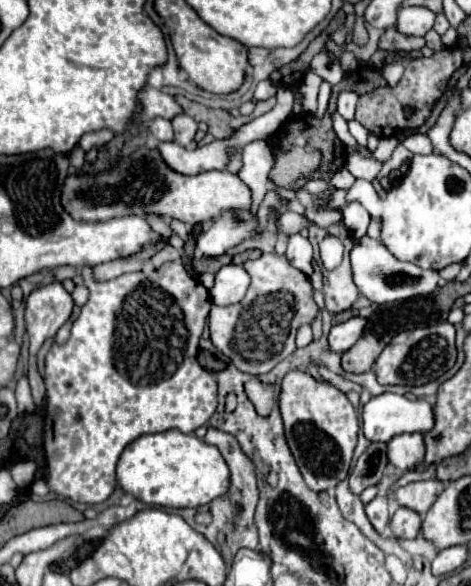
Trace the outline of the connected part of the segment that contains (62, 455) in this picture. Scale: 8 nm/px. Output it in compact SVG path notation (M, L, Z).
M180 261L158 267L152 275L126 273L110 281L92 279L92 269L80 269L90 291L66 343L54 343L46 355L46 483L64 499L94 505L106 501L116 489L116 465L126 445L146 433L180 429L194 433L216 411L216 379L198 363L198 343L212 307L210 293L192 279Z

